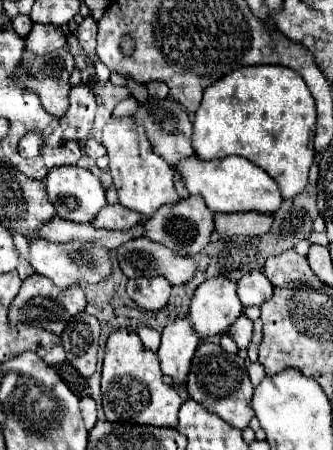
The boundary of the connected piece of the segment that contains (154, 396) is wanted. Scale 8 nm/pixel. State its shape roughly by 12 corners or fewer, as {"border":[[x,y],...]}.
{"border":[[137,334],[107,340],[109,422],[177,426],[183,402]]}

